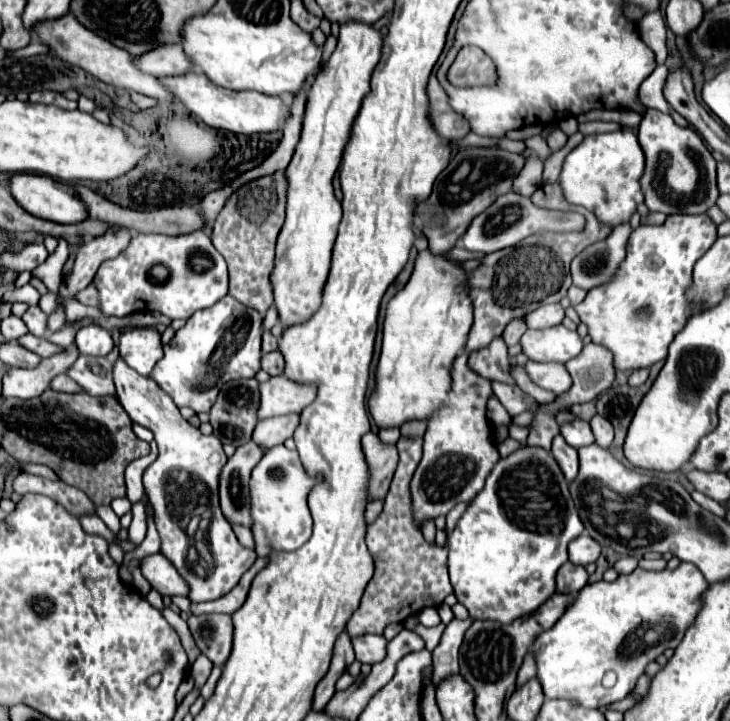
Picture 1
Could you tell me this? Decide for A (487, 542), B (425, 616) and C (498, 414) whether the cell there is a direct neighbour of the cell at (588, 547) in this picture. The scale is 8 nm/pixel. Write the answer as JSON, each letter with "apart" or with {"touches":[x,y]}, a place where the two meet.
{"A":{"touches":[570,542]},"B":"apart","C":"apart"}

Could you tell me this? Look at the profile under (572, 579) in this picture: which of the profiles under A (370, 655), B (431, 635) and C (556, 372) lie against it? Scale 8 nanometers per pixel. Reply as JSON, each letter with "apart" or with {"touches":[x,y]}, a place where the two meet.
{"A":"apart","B":"apart","C":"apart"}

